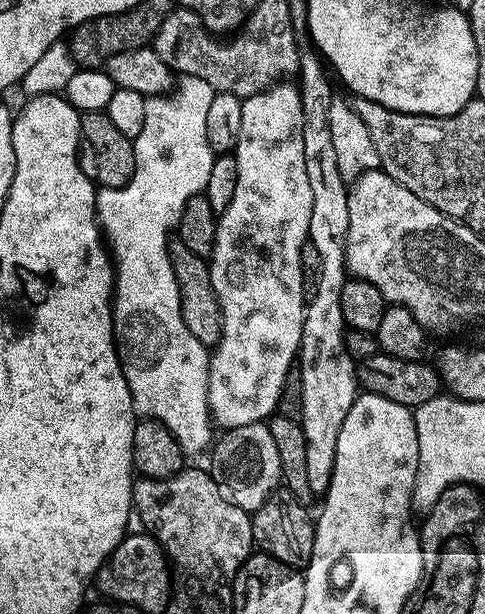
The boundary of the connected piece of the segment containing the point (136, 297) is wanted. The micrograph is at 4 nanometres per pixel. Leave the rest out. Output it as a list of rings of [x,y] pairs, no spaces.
[[[185,75],[179,81],[175,83],[177,86],[173,94],[145,97],[146,120],[142,124],[142,132],[138,132],[132,144],[134,176],[122,188],[104,188],[97,193],[96,216],[110,247],[110,261],[113,265],[113,342],[120,370],[130,390],[133,411],[139,417],[163,424],[177,440],[184,454],[191,456],[202,453],[204,449],[205,453],[214,442],[214,426],[208,413],[210,354],[207,347],[191,335],[182,320],[181,296],[174,280],[172,262],[168,259],[168,233],[171,230],[173,233],[179,227],[186,200],[195,194],[203,194],[210,180],[214,151],[206,140],[206,115],[209,114],[214,91],[206,84],[206,80],[198,80],[197,77]]]

